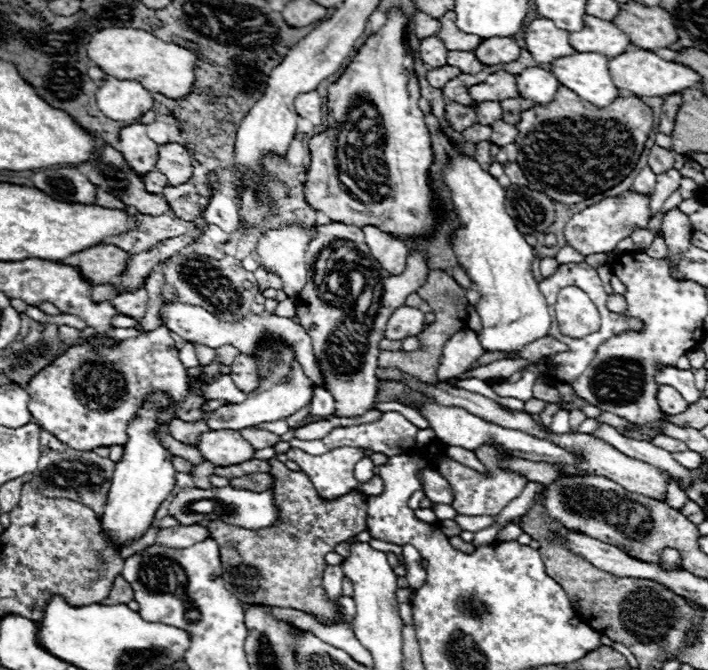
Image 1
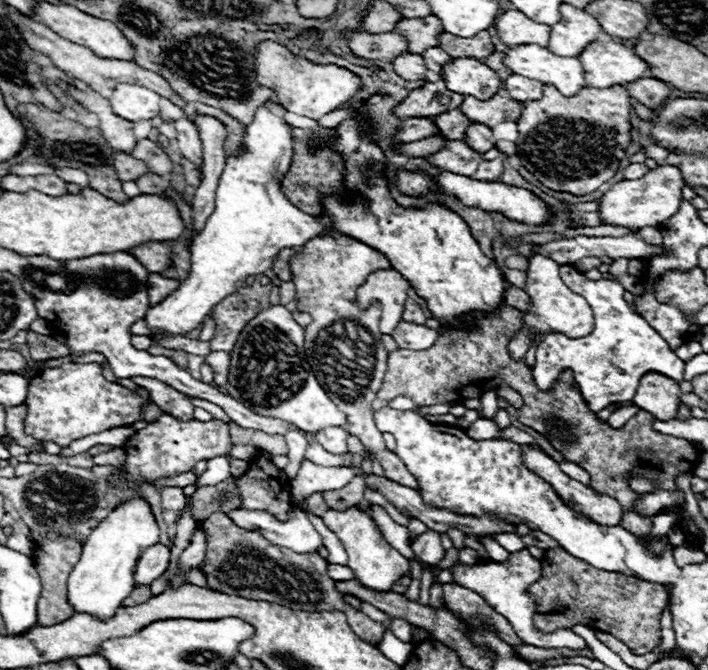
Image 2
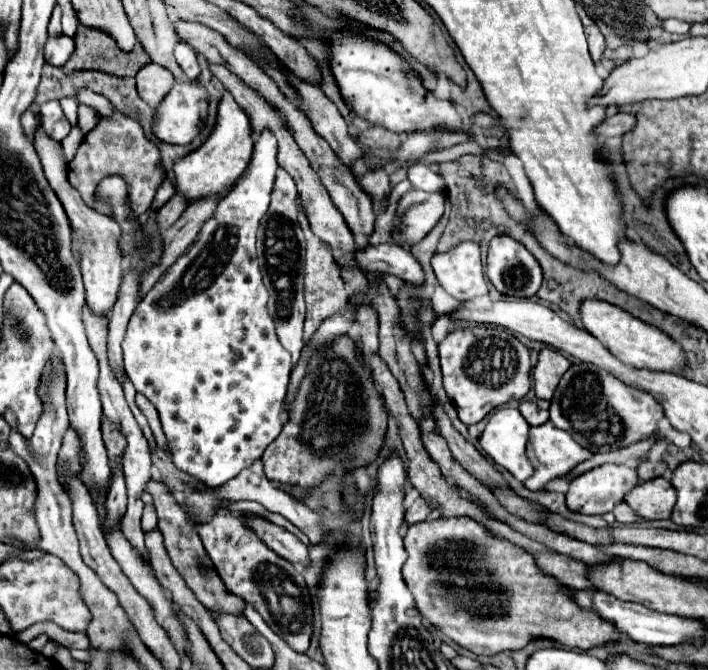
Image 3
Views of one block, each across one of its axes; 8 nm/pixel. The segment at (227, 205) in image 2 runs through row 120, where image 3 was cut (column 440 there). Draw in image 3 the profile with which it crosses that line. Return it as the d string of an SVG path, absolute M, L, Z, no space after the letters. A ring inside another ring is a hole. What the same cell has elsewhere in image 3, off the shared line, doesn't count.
M460 242L448 252L434 254L432 268L440 286L458 300L488 294L488 284L484 280L480 262L480 248L476 242Z

